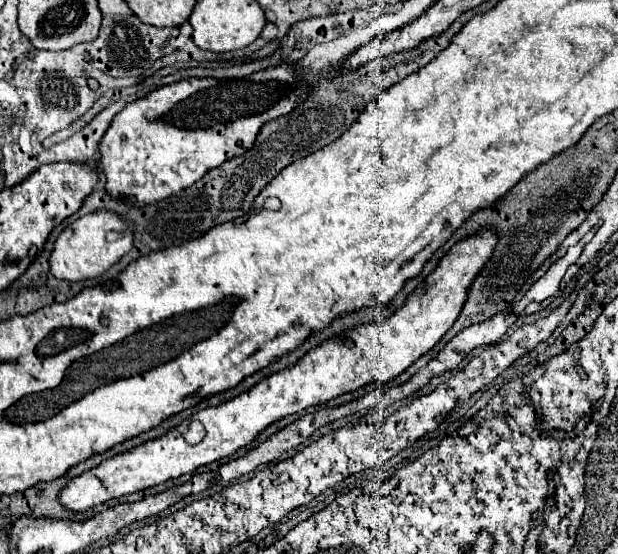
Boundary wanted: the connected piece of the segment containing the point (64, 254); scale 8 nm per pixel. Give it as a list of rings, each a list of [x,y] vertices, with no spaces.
[[[95,211],[71,223],[55,239],[53,253],[49,255],[49,271],[53,273],[53,277],[71,283],[95,279],[101,273],[105,273],[111,265],[115,265],[131,247],[133,247],[133,225],[115,213]]]

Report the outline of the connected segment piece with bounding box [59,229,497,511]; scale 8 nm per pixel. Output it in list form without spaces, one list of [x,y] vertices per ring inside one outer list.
[[[485,229],[485,233],[459,241],[429,275],[427,280],[434,282],[433,285],[425,284],[417,288],[409,295],[405,305],[399,311],[395,311],[387,321],[367,323],[361,329],[357,329],[359,331],[357,345],[353,345],[353,331],[349,331],[345,337],[325,341],[321,347],[309,351],[297,365],[273,373],[247,393],[241,393],[239,397],[223,405],[195,413],[195,419],[201,421],[207,429],[207,435],[201,443],[197,445],[185,443],[183,435],[187,433],[187,425],[179,425],[171,429],[167,435],[143,443],[127,453],[115,455],[103,461],[99,467],[75,477],[61,491],[59,501],[71,511],[87,511],[113,497],[137,493],[141,489],[181,477],[185,473],[195,471],[201,465],[213,463],[217,459],[235,453],[237,449],[249,445],[265,427],[287,415],[299,413],[313,405],[323,405],[329,399],[357,391],[367,383],[391,381],[393,377],[403,373],[413,361],[425,355],[455,323],[465,303],[469,285],[483,269],[483,265],[489,261],[495,243],[497,235],[491,229]]]

